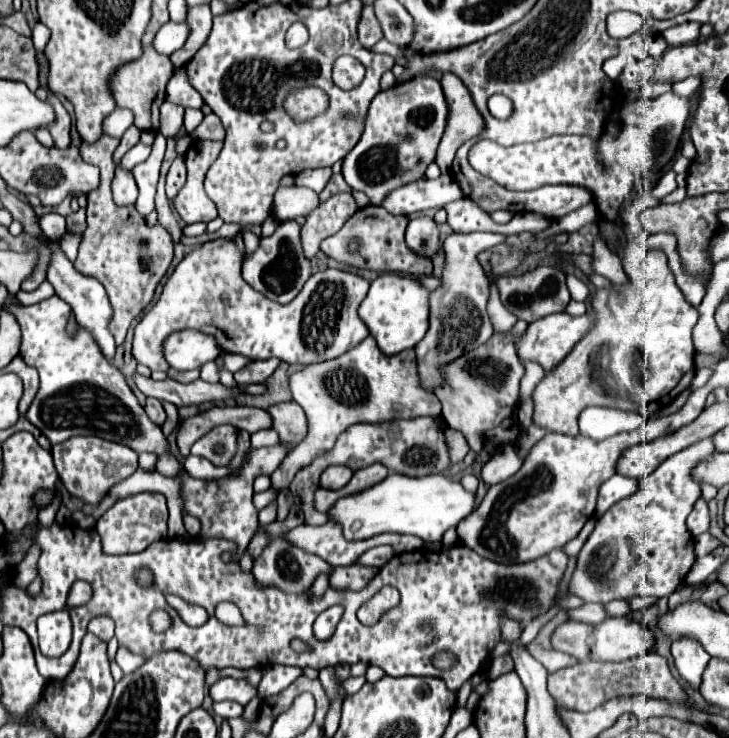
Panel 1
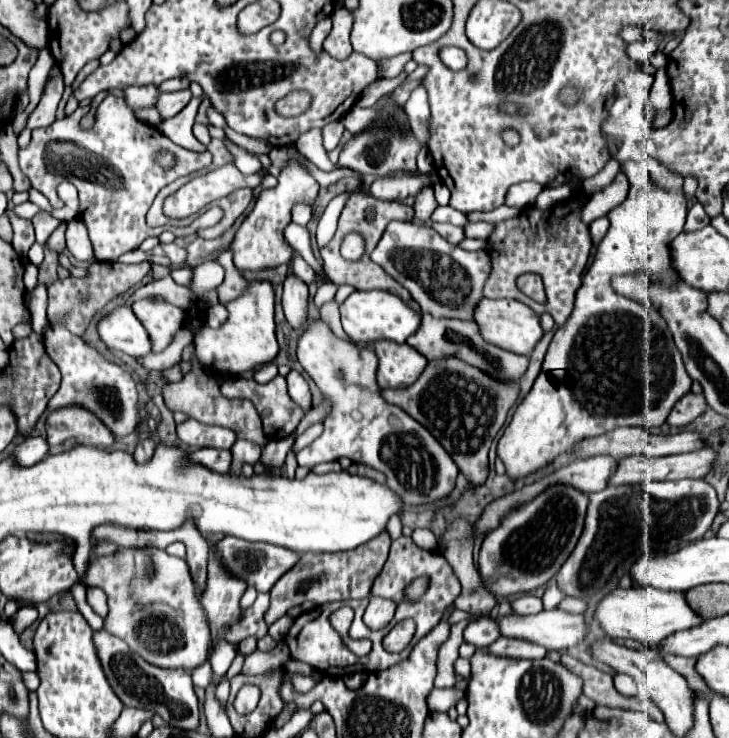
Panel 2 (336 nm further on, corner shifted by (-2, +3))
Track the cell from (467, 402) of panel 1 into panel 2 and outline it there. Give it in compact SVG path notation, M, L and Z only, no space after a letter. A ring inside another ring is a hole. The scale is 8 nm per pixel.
M423 313L421 327L417 333L413 333L407 343L417 349L423 357L429 361L443 359L443 357L457 357L463 359L463 363L471 363L471 367L479 367L483 373L491 375L493 379L505 381L505 383L519 383L529 367L529 359L523 355L509 353L505 349L499 349L497 345L487 343L479 335L479 325L475 321L459 321L459 319L435 319L427 313Z

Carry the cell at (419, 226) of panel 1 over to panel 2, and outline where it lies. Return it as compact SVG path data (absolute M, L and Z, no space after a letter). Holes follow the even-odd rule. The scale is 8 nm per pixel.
M431 187L429 189L423 189L417 195L413 209L415 209L415 219L417 221L421 221L421 223L429 223L431 221L431 215L437 209L437 201L433 197L433 189Z

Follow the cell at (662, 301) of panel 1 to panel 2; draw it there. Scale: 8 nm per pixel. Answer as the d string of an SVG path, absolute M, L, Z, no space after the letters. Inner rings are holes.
M635 161L621 165L623 173L629 177L631 189L627 199L607 213L611 227L603 241L597 245L593 263L589 265L583 285L575 297L575 309L565 325L555 331L555 337L547 349L539 377L535 379L529 395L517 405L513 419L499 439L497 455L507 467L507 475L517 479L535 473L549 465L557 455L571 449L575 443L591 437L599 437L617 427L645 427L653 429L665 423L673 405L691 389L691 377L685 371L679 349L667 329L665 319L653 307L643 307L635 299L619 295L611 287L613 275L639 275L645 273L651 283L665 283L675 287L677 273L671 267L671 241L683 233L687 217L687 201L683 195L673 191L663 191L657 187L649 171L641 169Z

